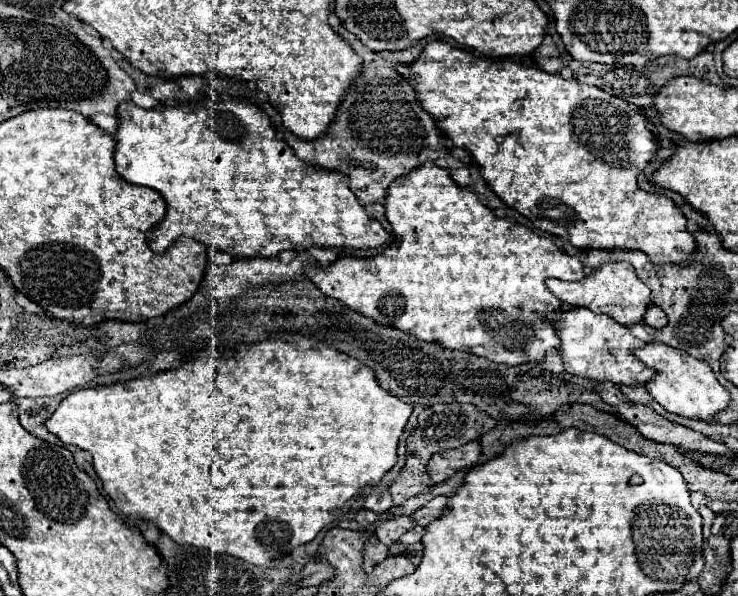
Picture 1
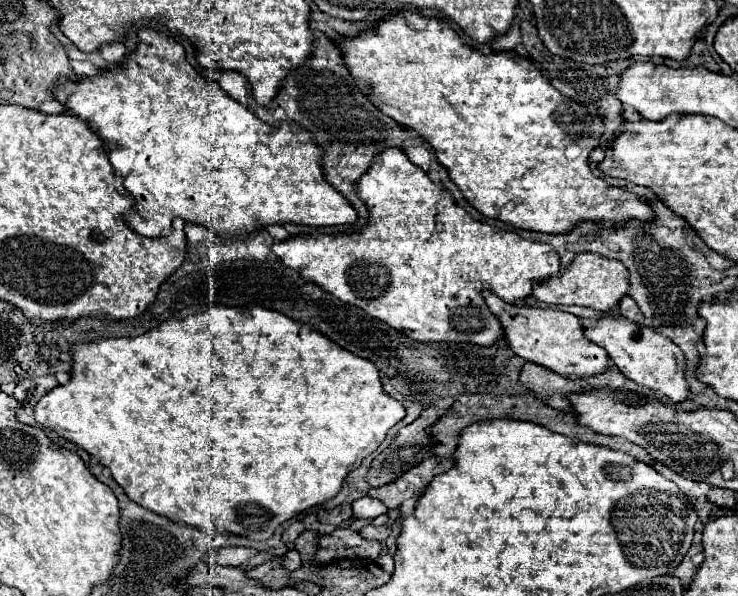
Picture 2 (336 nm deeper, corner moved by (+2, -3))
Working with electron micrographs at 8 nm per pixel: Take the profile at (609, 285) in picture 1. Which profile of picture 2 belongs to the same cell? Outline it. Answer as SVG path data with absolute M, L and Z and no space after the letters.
M595 253L575 255L569 267L565 267L557 277L537 281L533 285L533 297L547 305L585 305L595 311L611 311L617 307L619 299L627 293L627 269L617 259L607 259Z

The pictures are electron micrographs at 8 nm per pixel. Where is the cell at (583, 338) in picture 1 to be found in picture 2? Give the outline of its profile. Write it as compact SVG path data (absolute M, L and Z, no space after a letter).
M483 291L481 295L487 307L491 309L491 313L501 321L509 347L515 351L515 355L523 357L525 361L543 365L563 377L569 377L569 375L589 377L595 373L603 373L609 367L611 361L607 359L607 353L583 335L583 323L579 317L557 309L511 305L499 299L493 291Z

